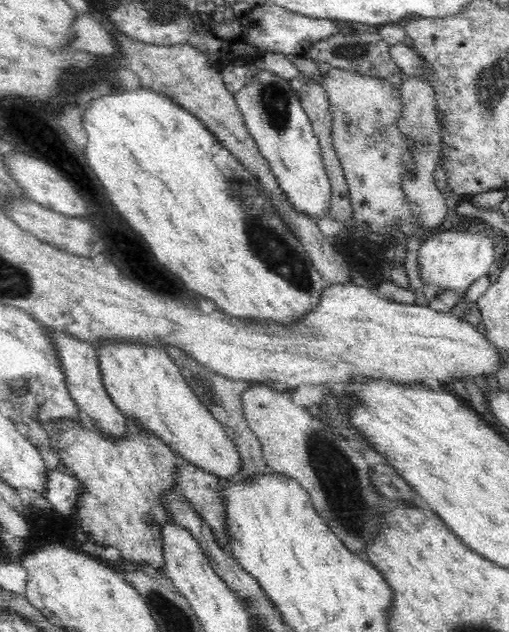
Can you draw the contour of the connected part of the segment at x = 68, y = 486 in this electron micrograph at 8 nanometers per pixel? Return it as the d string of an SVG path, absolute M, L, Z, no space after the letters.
M63 469L46 470L46 499L51 507L65 517L76 516L72 508L77 509L77 499L82 491L82 484L74 477L67 475Z

